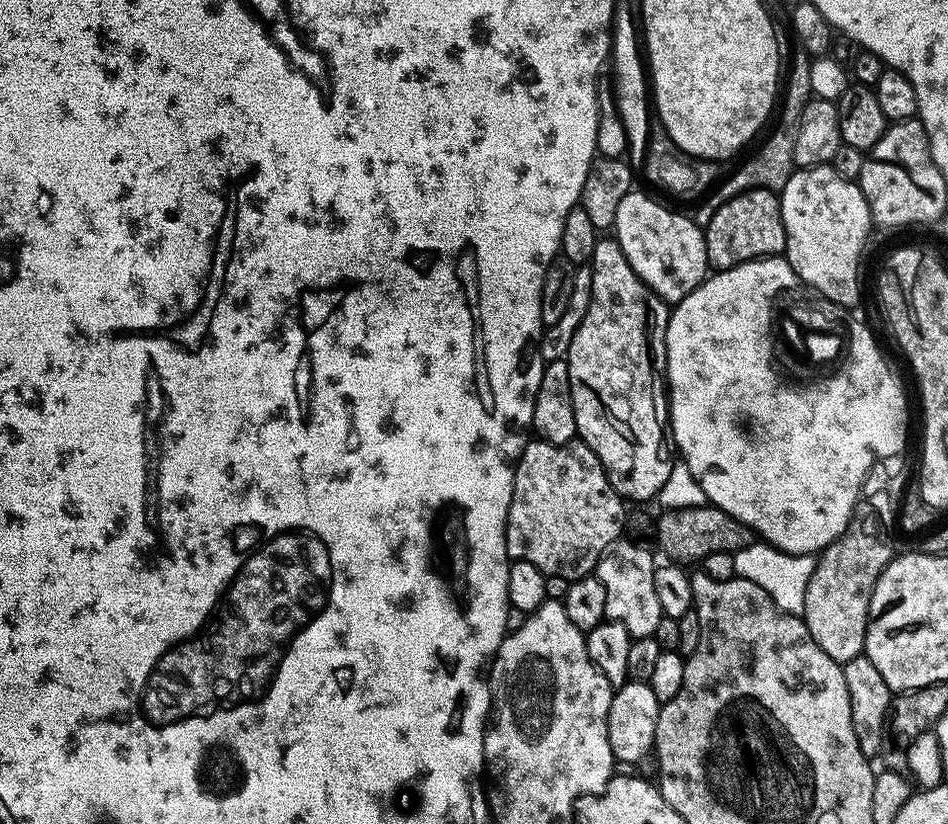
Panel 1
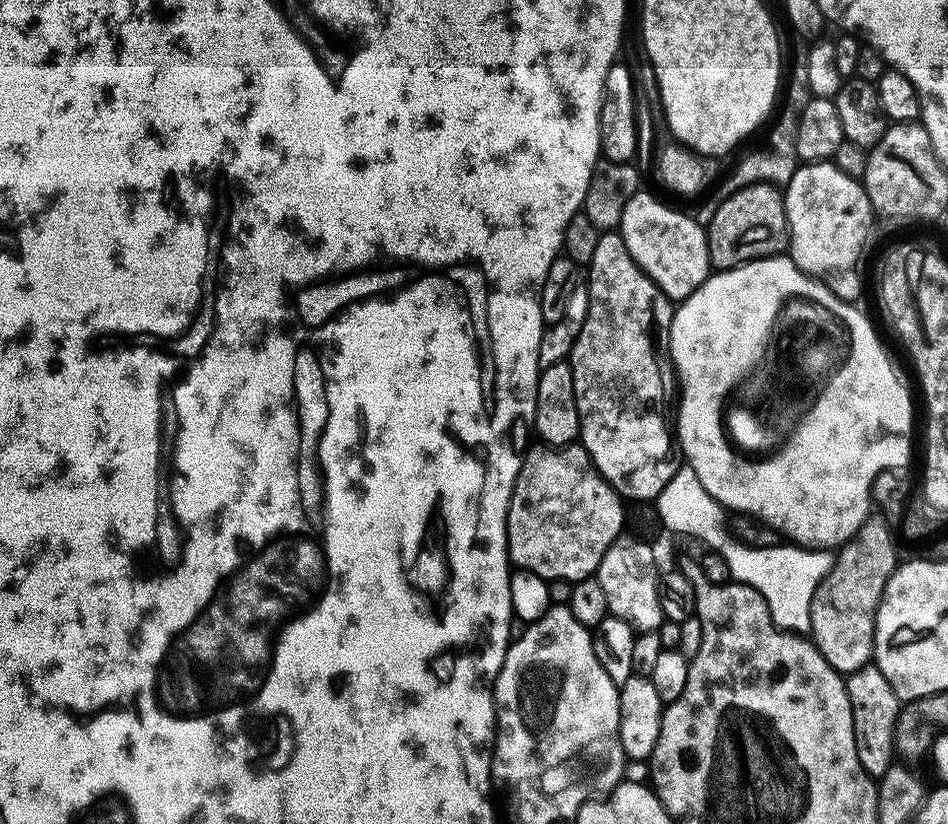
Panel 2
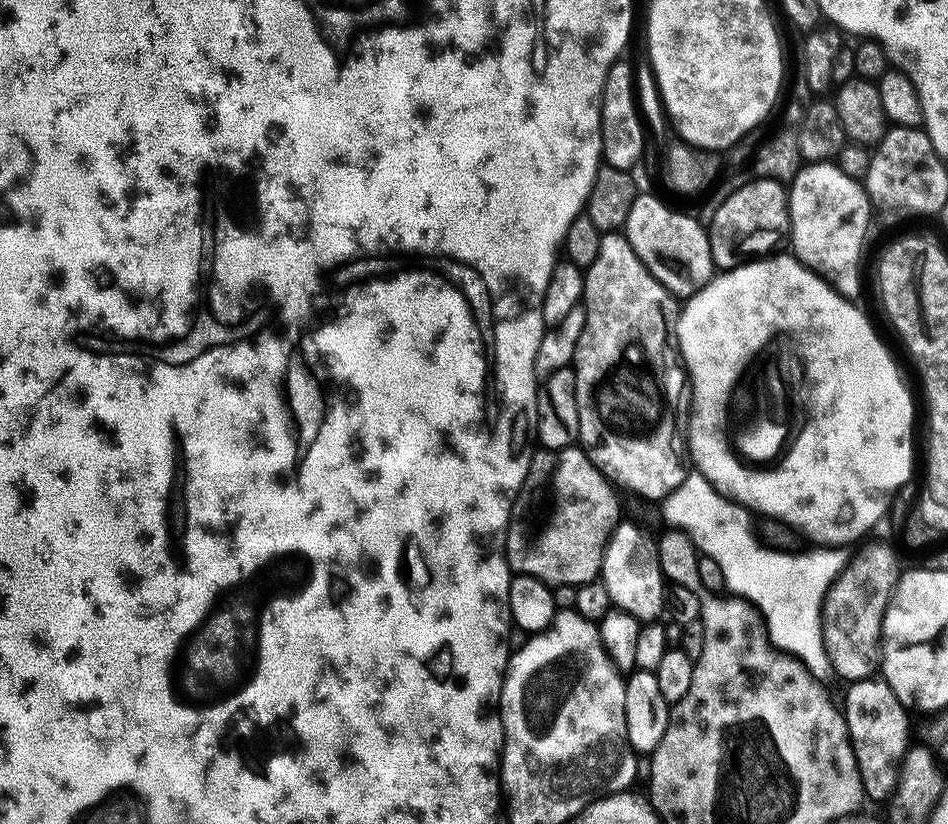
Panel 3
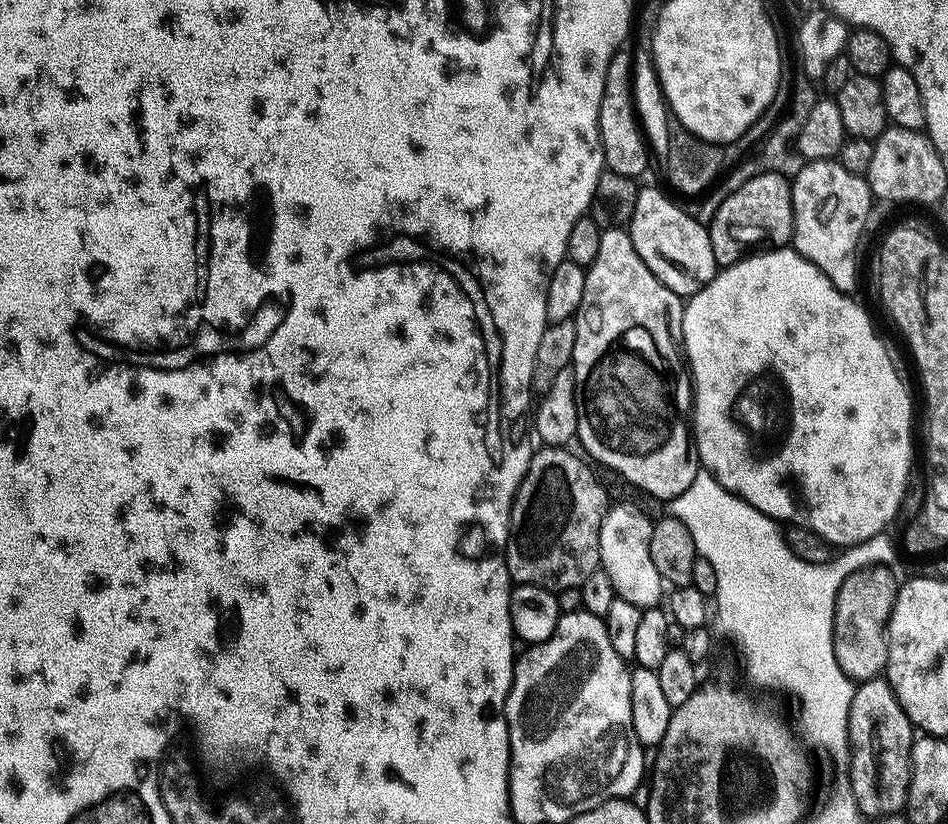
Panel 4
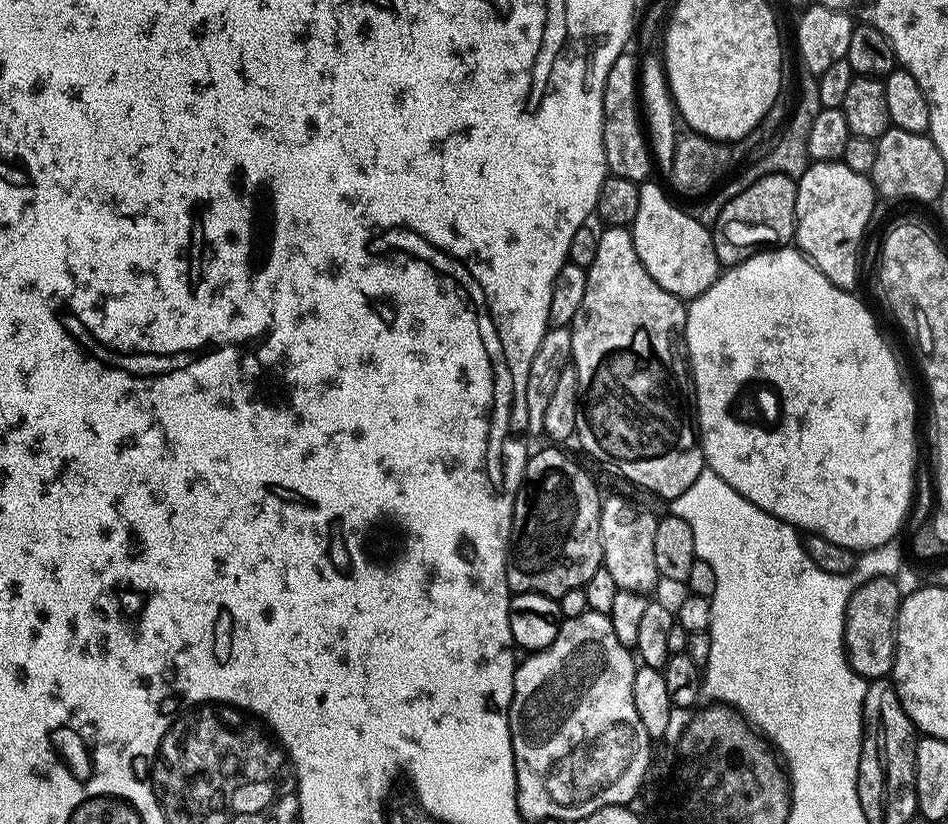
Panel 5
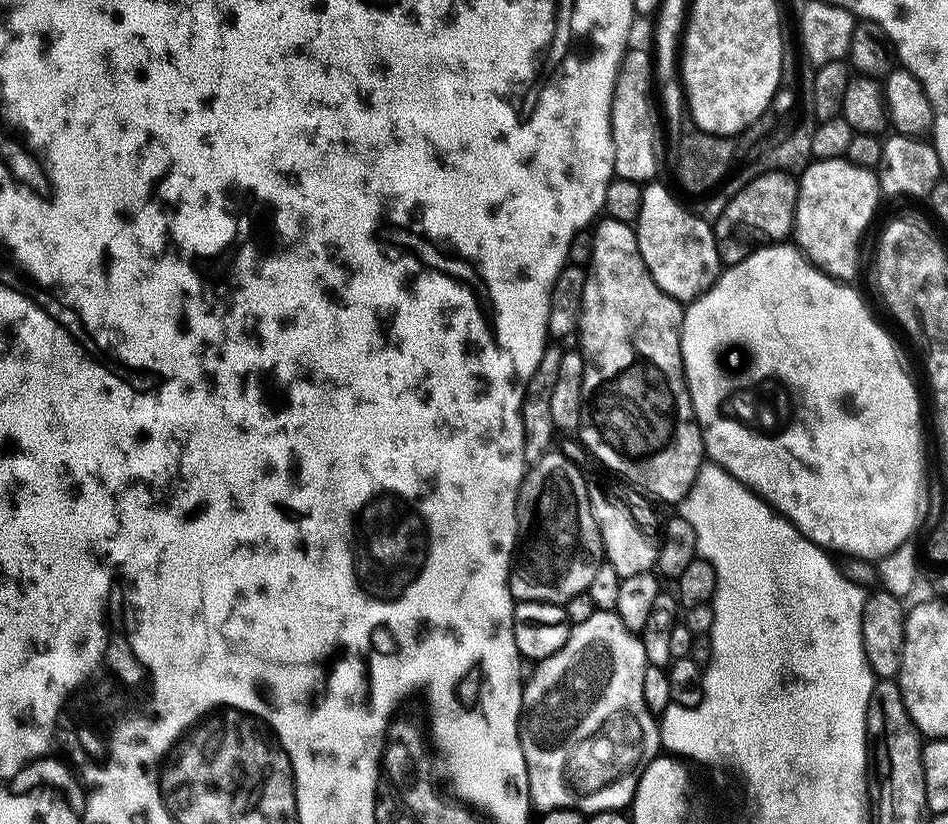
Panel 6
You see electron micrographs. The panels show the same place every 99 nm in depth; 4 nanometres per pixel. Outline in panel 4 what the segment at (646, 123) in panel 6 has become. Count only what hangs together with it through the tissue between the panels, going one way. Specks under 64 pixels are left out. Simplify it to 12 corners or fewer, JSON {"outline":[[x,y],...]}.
{"outline":[[631,51],[612,56],[598,110],[605,169],[640,178],[650,149]]}

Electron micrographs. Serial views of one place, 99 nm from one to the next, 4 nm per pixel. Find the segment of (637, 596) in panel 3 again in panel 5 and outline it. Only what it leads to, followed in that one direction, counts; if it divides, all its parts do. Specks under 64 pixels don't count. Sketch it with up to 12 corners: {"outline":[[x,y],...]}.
{"outline":[[603,497],[603,568],[620,590],[651,593],[657,517]]}

